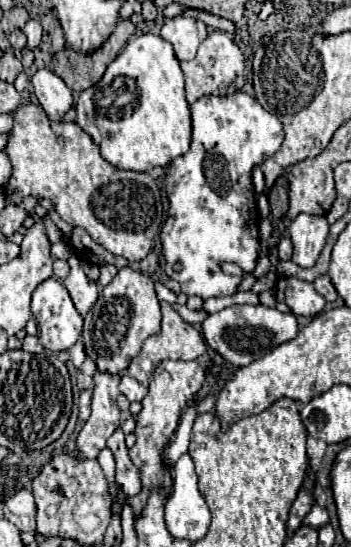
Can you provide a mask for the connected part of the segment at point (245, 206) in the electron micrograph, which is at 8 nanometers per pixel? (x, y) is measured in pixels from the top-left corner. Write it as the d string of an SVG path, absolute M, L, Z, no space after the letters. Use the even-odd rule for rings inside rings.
M243 91L233 95L203 95L189 107L193 119L191 147L165 167L165 191L169 199L167 219L161 229L165 271L181 283L181 291L187 297L225 297L237 293L243 277L223 273L223 261L231 261L247 273L255 269L261 217L255 203L251 169L279 151L283 125L255 97ZM177 261L183 265L181 271L173 269Z

